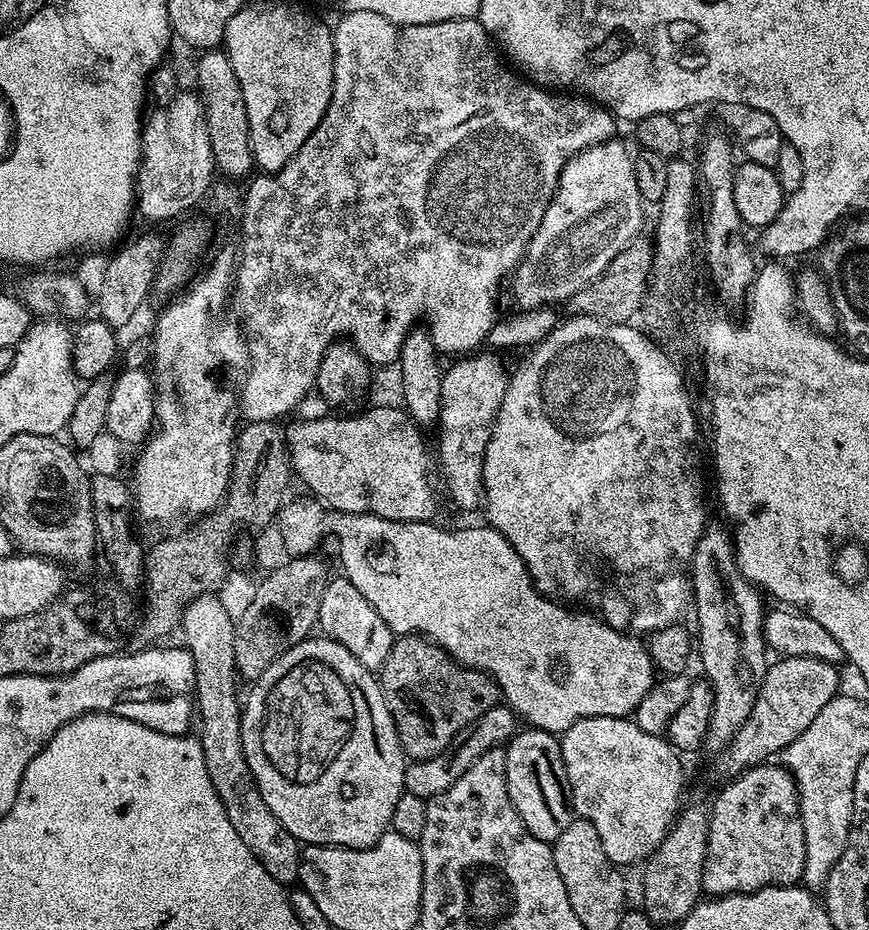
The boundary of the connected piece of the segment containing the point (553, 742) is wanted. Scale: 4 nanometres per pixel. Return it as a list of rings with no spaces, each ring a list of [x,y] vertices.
[[[529,727],[517,731],[508,741],[504,753],[506,790],[514,810],[518,810],[518,818],[522,818],[526,830],[530,830],[534,838],[555,842],[558,834],[562,834],[562,830],[566,830],[574,818],[559,739],[551,732],[543,732],[541,728]]]

